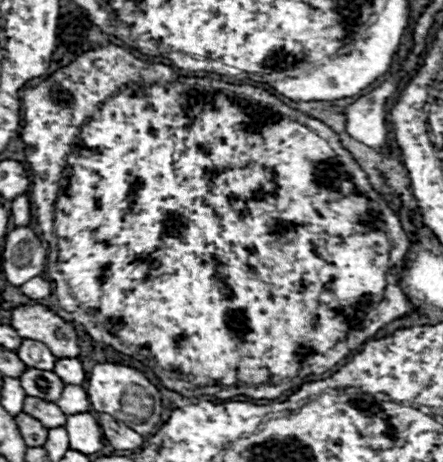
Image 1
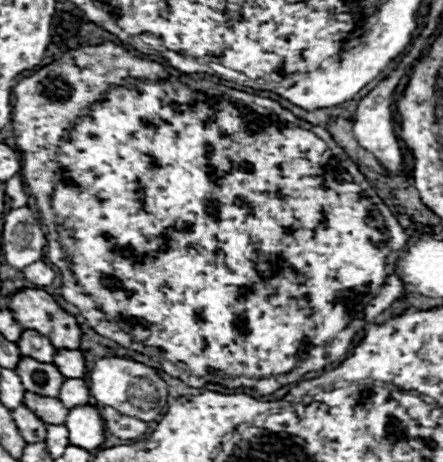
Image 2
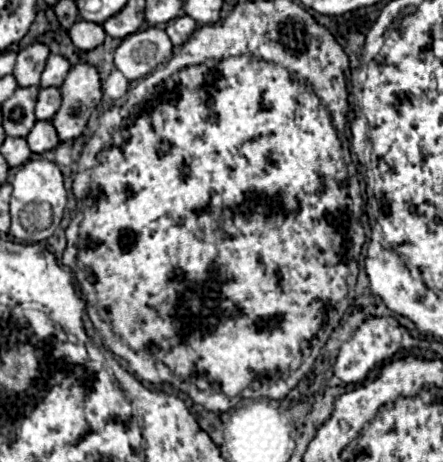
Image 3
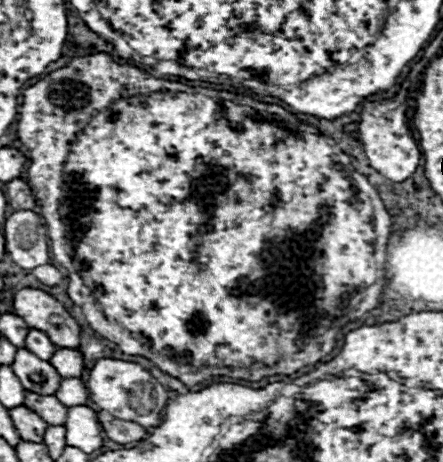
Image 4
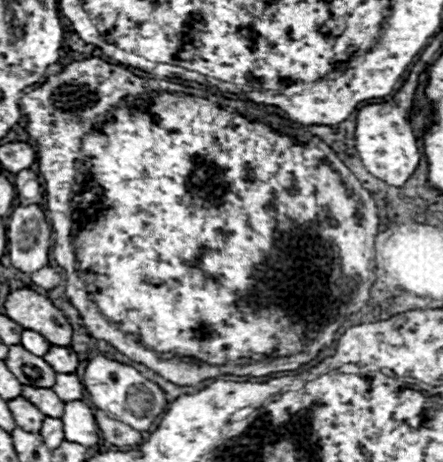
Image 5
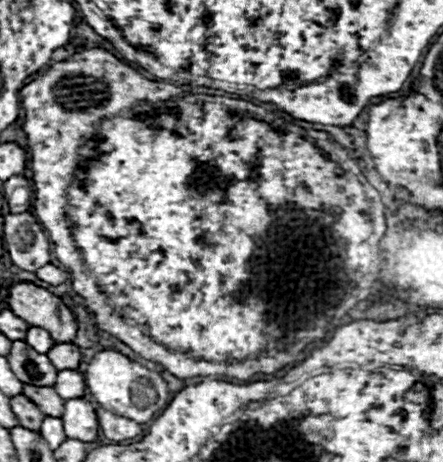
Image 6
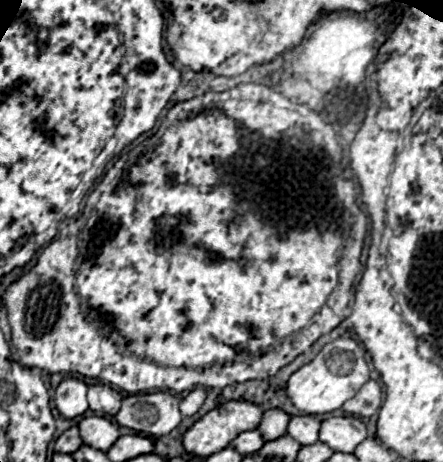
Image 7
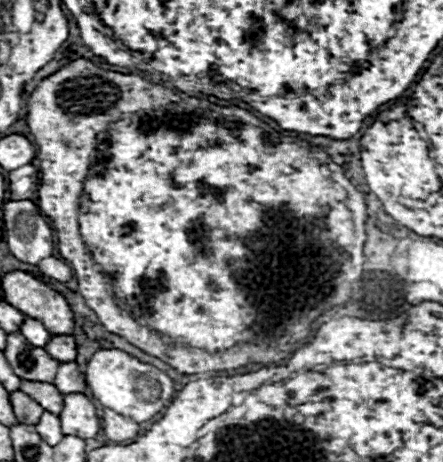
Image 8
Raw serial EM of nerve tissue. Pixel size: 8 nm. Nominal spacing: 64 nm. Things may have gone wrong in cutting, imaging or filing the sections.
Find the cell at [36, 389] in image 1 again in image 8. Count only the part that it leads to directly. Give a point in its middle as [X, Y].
[30, 363]

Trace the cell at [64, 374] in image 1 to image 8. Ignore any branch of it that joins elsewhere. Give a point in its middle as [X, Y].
[63, 348]

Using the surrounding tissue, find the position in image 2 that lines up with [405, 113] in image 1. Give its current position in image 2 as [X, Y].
[406, 107]

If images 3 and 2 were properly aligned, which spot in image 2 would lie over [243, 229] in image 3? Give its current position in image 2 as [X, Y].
[227, 213]

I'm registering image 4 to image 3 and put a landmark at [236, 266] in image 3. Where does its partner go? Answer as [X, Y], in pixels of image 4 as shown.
[259, 230]

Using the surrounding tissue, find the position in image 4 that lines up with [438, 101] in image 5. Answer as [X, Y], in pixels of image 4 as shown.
[442, 100]

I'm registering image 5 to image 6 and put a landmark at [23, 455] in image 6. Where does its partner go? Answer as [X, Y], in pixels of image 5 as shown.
[21, 452]

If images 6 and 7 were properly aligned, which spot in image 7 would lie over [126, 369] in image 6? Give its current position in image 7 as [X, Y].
[314, 372]

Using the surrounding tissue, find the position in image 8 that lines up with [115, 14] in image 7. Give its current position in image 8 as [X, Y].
[382, 51]

